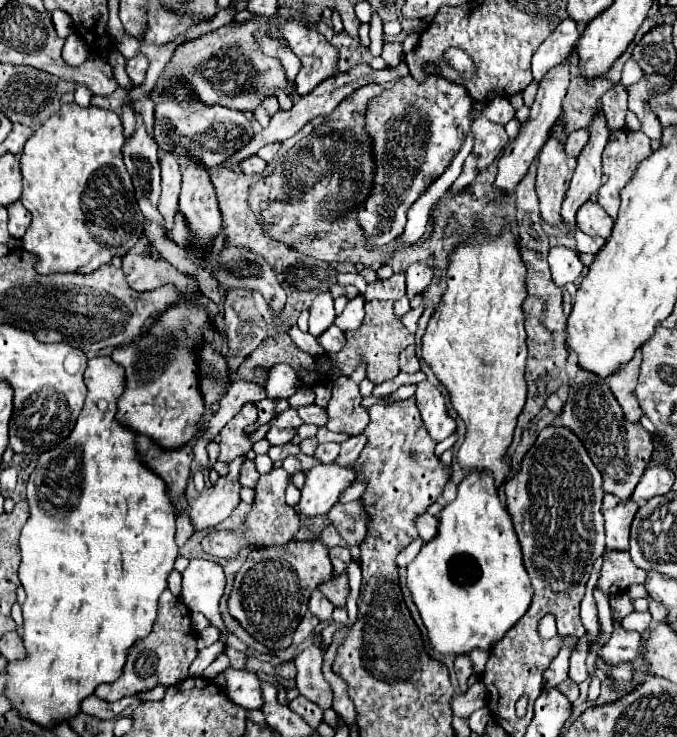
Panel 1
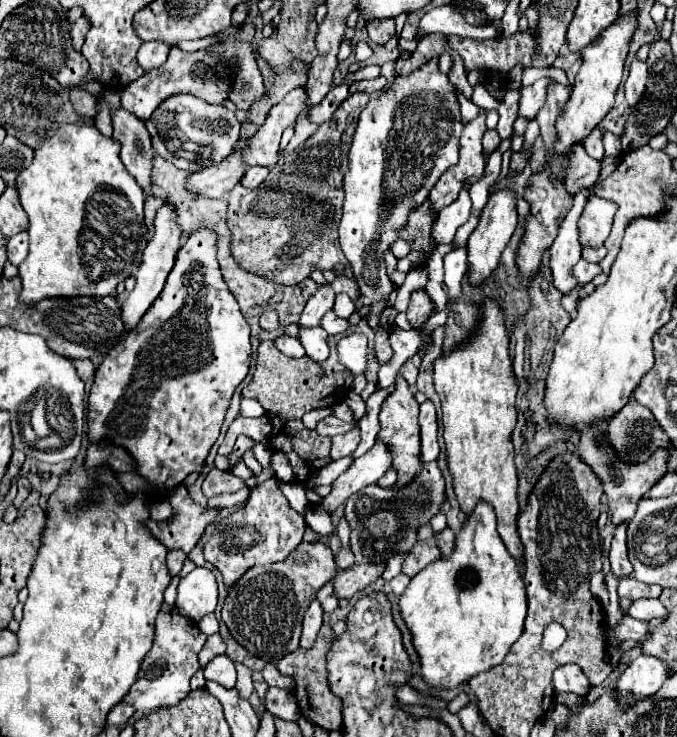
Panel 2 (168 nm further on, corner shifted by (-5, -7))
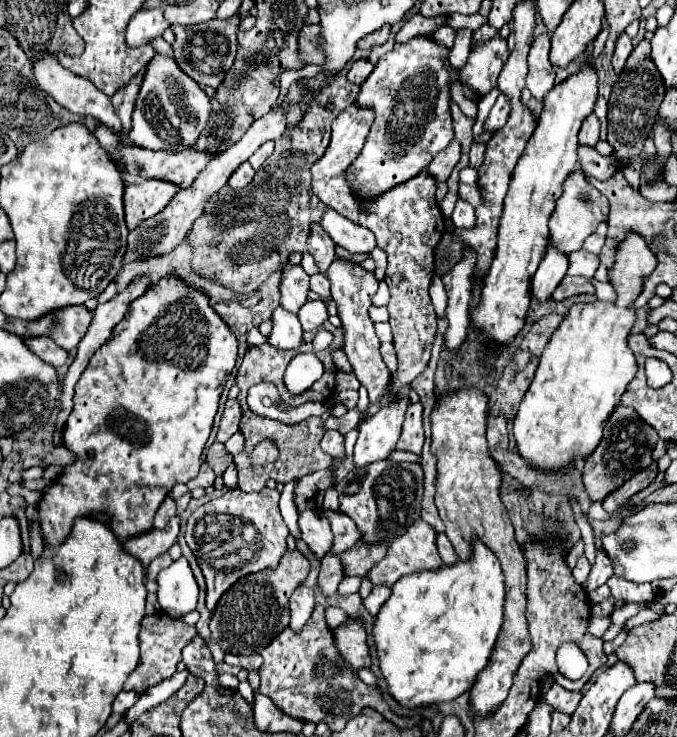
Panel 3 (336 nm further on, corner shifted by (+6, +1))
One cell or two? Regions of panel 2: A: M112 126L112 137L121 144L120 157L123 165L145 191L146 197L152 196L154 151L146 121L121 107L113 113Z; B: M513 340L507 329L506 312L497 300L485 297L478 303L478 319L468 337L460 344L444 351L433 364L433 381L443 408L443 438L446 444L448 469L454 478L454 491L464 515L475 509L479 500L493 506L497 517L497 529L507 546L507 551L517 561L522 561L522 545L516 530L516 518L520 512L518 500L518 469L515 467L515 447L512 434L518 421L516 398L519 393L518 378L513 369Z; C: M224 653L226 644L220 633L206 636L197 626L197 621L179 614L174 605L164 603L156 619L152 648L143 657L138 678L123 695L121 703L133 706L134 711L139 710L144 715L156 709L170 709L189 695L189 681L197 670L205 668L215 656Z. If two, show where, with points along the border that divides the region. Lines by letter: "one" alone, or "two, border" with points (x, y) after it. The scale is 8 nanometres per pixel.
A: one
B: one
C: two, border (208, 636), (198, 652), (198, 661), (201, 667)

